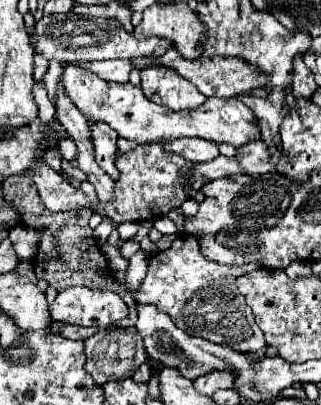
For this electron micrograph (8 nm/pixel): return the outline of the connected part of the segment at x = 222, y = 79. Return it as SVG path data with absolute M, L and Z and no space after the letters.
M170 47L158 59L136 59L136 61L132 61L132 65L138 67L138 69L142 69L146 65L166 65L170 69L176 69L176 73L186 77L206 97L234 97L238 93L248 93L256 87L266 85L266 77L262 73L258 73L256 69L252 69L250 65L246 65L244 61L240 61L240 59L234 59L234 57L212 57L212 59L210 57L200 57L200 59L194 59L194 61L186 61L178 55L178 51L174 47Z

